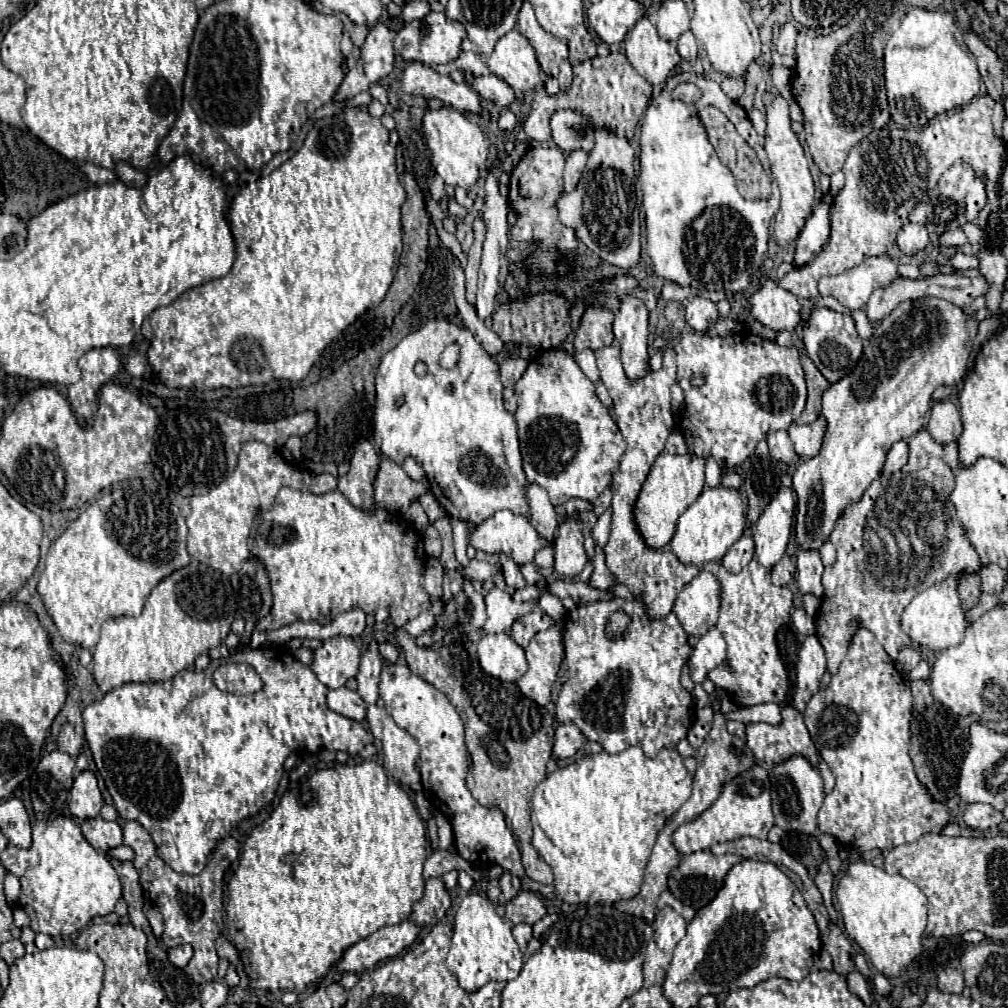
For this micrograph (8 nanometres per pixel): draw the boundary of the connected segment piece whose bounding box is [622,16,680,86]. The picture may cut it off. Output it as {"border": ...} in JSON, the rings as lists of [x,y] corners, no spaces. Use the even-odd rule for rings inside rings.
{"border":[[[648,16],[640,18],[636,26],[626,34],[622,50],[634,70],[654,86],[662,84],[680,62],[676,42],[662,40]]]}

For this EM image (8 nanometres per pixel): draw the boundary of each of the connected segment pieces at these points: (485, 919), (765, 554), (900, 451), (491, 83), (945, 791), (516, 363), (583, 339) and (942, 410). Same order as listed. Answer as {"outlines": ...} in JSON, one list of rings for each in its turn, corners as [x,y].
{"outlines":[[[[470,892],[458,906],[456,910],[456,918],[454,918],[454,936],[452,936],[452,944],[450,944],[450,952],[446,956],[446,966],[452,974],[456,974],[460,986],[464,990],[480,990],[484,984],[496,980],[496,982],[510,982],[514,980],[520,970],[522,970],[522,952],[512,936],[512,926],[510,922],[506,922],[504,918],[500,918],[494,910],[494,904],[488,900],[486,894],[482,892]]],[[[780,486],[774,502],[766,506],[762,516],[756,522],[756,530],[752,538],[756,542],[756,560],[766,566],[768,570],[784,556],[790,528],[792,528],[792,514],[794,514],[794,494],[792,488]]],[[[900,440],[888,450],[888,458],[886,458],[886,464],[884,464],[884,474],[892,474],[892,472],[900,470],[906,462],[908,462],[908,444],[904,440]]],[[[494,74],[474,78],[470,82],[470,88],[474,88],[484,100],[490,100],[490,102],[494,102],[500,108],[502,106],[510,106],[514,102],[514,90],[504,80],[500,80]]],[[[924,680],[910,682],[910,690],[914,696],[914,718],[912,718],[912,746],[910,758],[914,762],[916,776],[926,792],[934,798],[934,802],[946,804],[950,798],[956,796],[958,788],[958,774],[964,762],[964,756],[970,748],[970,724],[980,722],[974,716],[962,718],[952,714],[948,708],[938,706],[938,702],[930,694],[930,686]]],[[[508,358],[500,364],[500,378],[504,384],[504,406],[508,412],[516,412],[516,396],[514,396],[514,384],[522,378],[528,362],[524,358]]],[[[586,308],[582,322],[576,330],[576,338],[574,338],[574,346],[576,350],[598,350],[604,346],[610,346],[614,342],[614,334],[612,334],[612,322],[614,322],[614,314],[610,310],[604,308]]],[[[948,400],[936,402],[930,410],[930,420],[926,430],[938,444],[956,442],[962,434],[962,420],[960,420],[958,406]]]]}

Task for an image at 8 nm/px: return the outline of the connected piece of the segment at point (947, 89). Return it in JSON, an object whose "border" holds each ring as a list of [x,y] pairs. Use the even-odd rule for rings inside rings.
{"border":[[[916,6],[908,8],[908,14],[902,18],[900,28],[892,34],[892,38],[886,44],[884,70],[892,120],[904,128],[920,128],[936,114],[962,106],[980,92],[980,74],[976,58],[964,44],[964,36],[956,26],[954,16],[944,10],[922,10]]]}

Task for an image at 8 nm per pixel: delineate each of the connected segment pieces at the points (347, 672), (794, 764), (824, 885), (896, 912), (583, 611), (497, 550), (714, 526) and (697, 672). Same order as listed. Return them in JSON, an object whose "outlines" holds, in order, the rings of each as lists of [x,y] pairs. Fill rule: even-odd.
{"outlines":[[[[338,636],[324,640],[322,648],[314,650],[310,668],[328,688],[340,688],[348,678],[354,678],[360,664],[360,650],[352,638]]],[[[792,756],[790,760],[776,764],[770,770],[770,782],[772,782],[772,810],[776,816],[776,826],[782,830],[796,830],[802,834],[814,836],[818,830],[818,810],[824,802],[824,788],[822,788],[822,776],[812,768],[812,764],[802,756]]],[[[822,862],[820,868],[818,868],[816,886],[818,886],[818,890],[820,890],[822,896],[824,896],[824,906],[826,906],[828,914],[830,914],[830,920],[836,922],[836,916],[838,916],[838,914],[836,914],[836,910],[834,910],[834,906],[832,906],[832,874],[830,874],[830,868],[828,868],[826,862]]],[[[854,862],[838,878],[836,900],[848,936],[882,974],[900,976],[906,966],[922,954],[928,900],[914,882],[898,874],[888,874],[868,862]]],[[[606,600],[586,604],[574,610],[566,618],[566,664],[568,664],[568,680],[564,682],[558,700],[556,700],[556,720],[558,722],[572,722],[580,728],[580,732],[598,742],[608,754],[618,754],[628,746],[642,746],[648,758],[656,758],[662,748],[676,748],[676,744],[686,738],[688,728],[692,724],[692,694],[680,684],[682,664],[690,656],[688,634],[682,630],[676,614],[668,614],[664,618],[648,618],[642,600]],[[624,610],[630,614],[632,624],[622,640],[608,640],[606,638],[606,622],[612,612]]],[[[500,510],[468,536],[468,544],[486,554],[506,554],[518,566],[534,562],[536,550],[546,546],[530,520],[510,510]]],[[[724,486],[706,488],[698,500],[678,518],[676,532],[672,536],[670,548],[682,564],[702,566],[706,562],[722,560],[726,550],[744,532],[744,502],[738,490],[728,490]]],[[[712,626],[694,646],[694,652],[690,656],[690,676],[696,684],[700,684],[710,670],[714,670],[716,666],[720,666],[726,658],[726,642],[722,638],[722,634],[718,634],[718,630]]]]}

